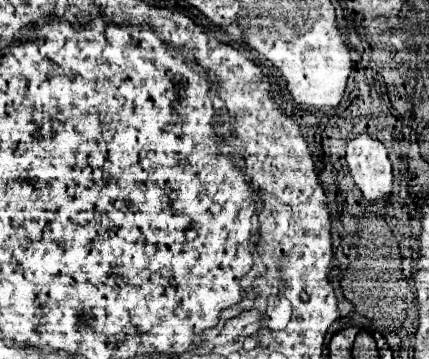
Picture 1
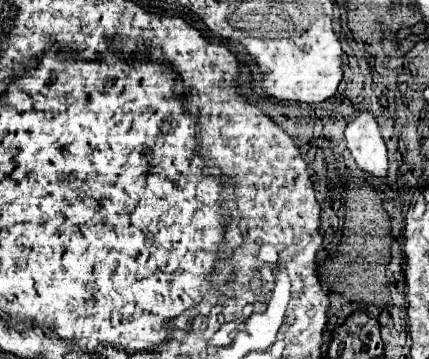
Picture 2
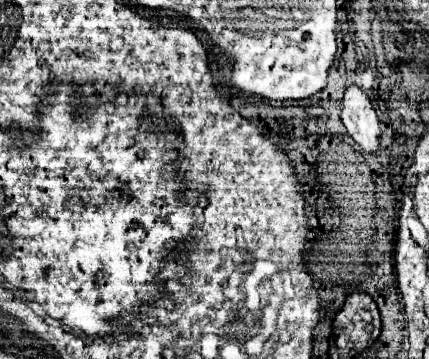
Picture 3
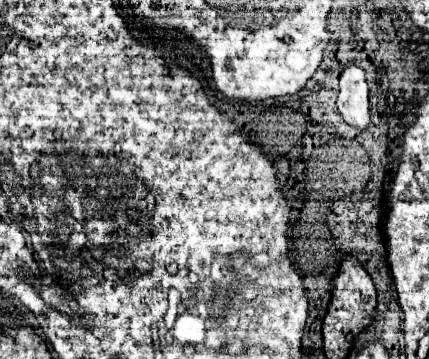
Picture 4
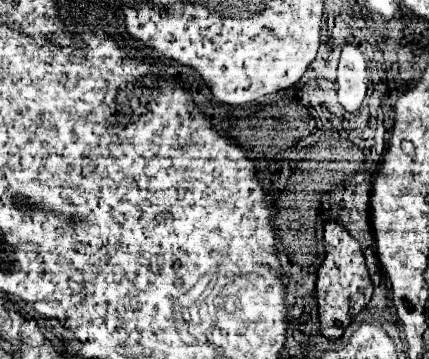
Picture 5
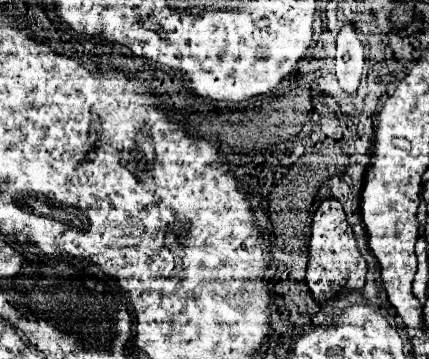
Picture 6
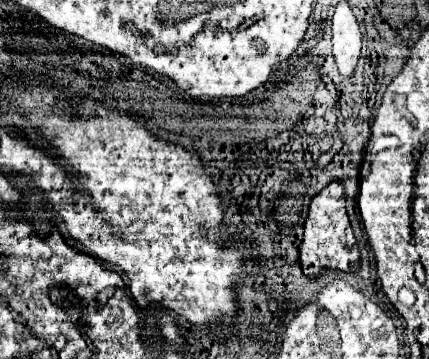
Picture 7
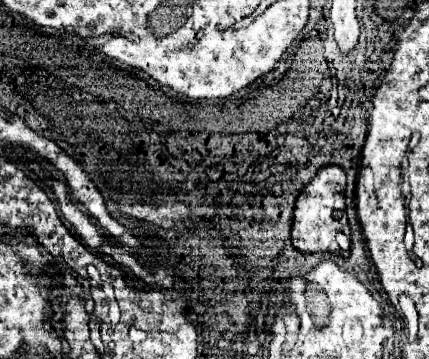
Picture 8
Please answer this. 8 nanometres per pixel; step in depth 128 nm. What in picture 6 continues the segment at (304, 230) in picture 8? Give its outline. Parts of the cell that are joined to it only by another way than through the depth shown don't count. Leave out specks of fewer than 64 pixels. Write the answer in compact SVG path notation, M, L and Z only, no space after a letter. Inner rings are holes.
M336 198L322 200L314 218L312 218L312 234L308 242L308 270L306 270L306 284L314 294L316 302L322 304L332 298L342 288L360 290L366 282L366 260L360 256L356 248L356 238L346 222L346 214L342 204Z

